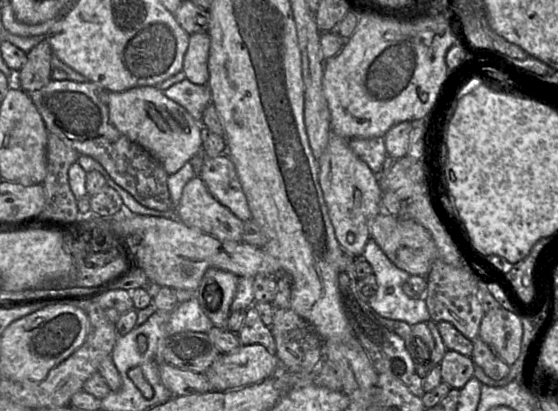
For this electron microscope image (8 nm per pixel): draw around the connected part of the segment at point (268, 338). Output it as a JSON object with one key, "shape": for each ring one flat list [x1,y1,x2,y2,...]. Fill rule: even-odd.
{"shape":[[254,306,246,310,244,324,237,333,241,346,262,345,276,355,276,343,270,328,262,322]]}

